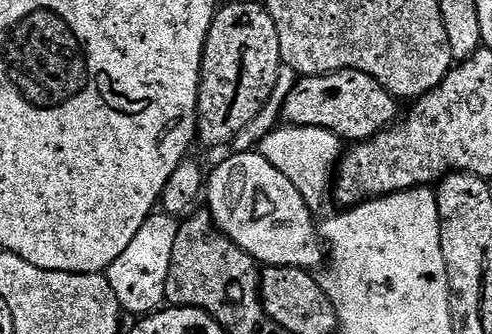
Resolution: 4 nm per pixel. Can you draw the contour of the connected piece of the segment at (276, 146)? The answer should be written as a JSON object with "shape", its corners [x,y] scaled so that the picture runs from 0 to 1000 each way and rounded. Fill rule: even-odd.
{"shape":[[[569,380],[547,401],[526,434],[526,455],[575,524],[591,536],[618,602],[634,629],[646,629],[665,566],[673,560],[677,521],[691,479],[697,434],[691,413],[657,383]]]}

